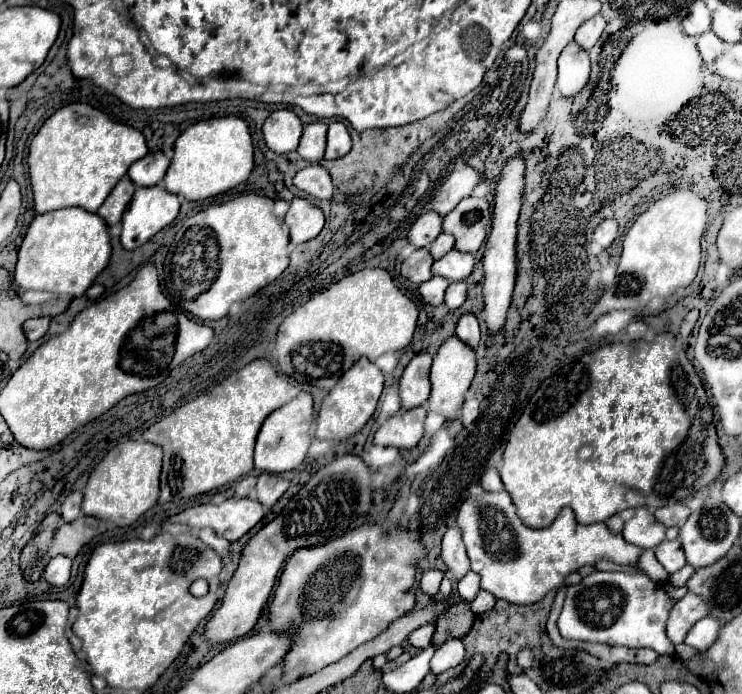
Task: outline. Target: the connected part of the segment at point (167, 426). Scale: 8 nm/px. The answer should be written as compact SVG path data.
M259 358L227 376L207 394L175 408L169 416L149 426L143 438L159 444L165 454L159 502L197 496L249 474L253 470L255 438L263 420L299 392L297 380L277 372L269 360Z

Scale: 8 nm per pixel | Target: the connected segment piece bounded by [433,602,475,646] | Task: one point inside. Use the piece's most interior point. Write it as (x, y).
(458, 620)

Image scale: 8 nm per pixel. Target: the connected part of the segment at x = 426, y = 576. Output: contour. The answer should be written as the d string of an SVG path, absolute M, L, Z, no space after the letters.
M427 570L427 572L423 572L421 590L425 594L429 594L429 596L435 596L439 592L439 584L441 584L443 576L445 576L445 572L441 572L441 570Z

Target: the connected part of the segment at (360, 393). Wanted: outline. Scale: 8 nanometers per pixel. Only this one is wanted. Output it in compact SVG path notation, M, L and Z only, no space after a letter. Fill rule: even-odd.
M359 358L355 366L335 384L335 388L325 396L321 410L317 414L317 424L315 424L315 436L321 440L345 440L355 436L367 420L373 416L379 396L383 392L385 378L381 370L367 358Z

